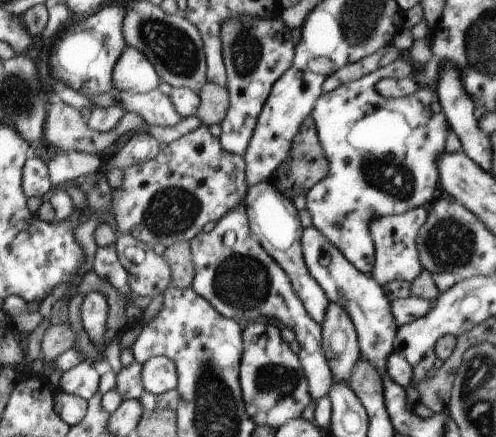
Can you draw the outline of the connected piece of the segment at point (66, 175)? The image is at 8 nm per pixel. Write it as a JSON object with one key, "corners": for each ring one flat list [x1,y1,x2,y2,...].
{"corners":[[68,150,64,154,54,156,48,162,48,174,50,174,48,178,50,178,50,184,56,188,70,184,74,178,78,178,82,174,96,172,96,170,104,170,104,164,98,154]]}

